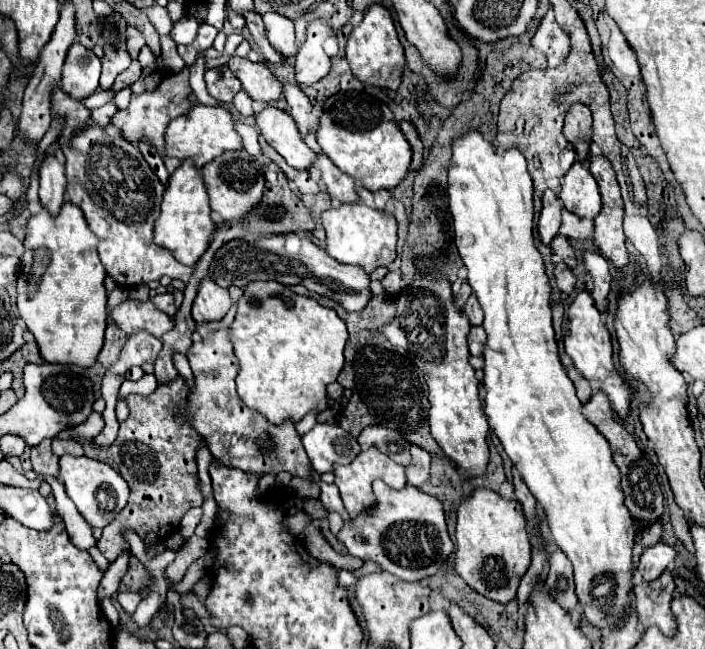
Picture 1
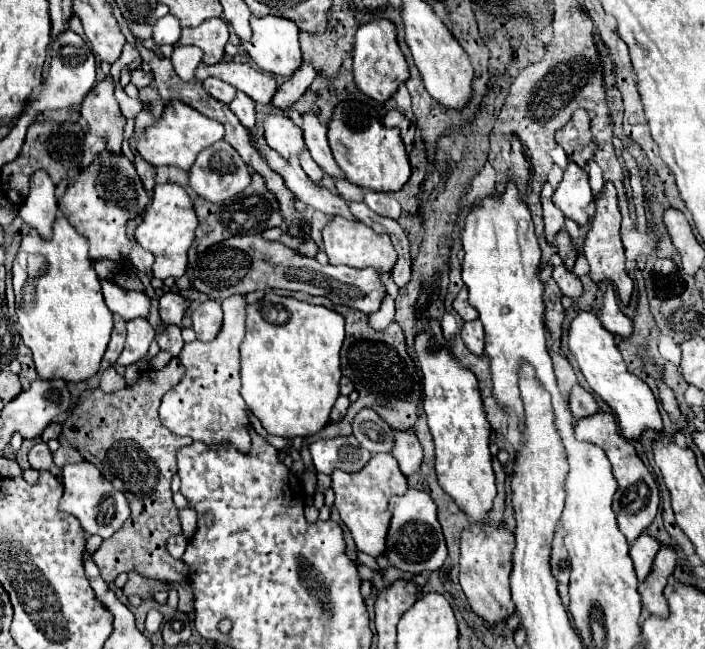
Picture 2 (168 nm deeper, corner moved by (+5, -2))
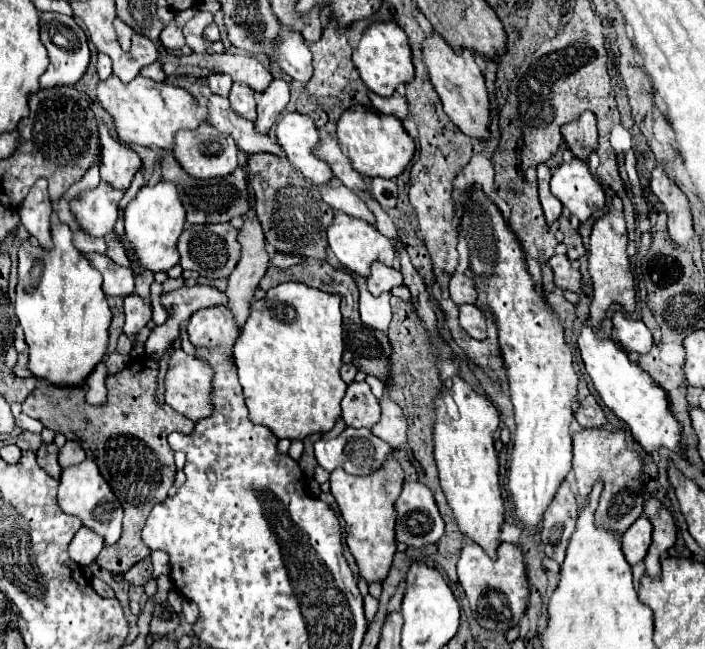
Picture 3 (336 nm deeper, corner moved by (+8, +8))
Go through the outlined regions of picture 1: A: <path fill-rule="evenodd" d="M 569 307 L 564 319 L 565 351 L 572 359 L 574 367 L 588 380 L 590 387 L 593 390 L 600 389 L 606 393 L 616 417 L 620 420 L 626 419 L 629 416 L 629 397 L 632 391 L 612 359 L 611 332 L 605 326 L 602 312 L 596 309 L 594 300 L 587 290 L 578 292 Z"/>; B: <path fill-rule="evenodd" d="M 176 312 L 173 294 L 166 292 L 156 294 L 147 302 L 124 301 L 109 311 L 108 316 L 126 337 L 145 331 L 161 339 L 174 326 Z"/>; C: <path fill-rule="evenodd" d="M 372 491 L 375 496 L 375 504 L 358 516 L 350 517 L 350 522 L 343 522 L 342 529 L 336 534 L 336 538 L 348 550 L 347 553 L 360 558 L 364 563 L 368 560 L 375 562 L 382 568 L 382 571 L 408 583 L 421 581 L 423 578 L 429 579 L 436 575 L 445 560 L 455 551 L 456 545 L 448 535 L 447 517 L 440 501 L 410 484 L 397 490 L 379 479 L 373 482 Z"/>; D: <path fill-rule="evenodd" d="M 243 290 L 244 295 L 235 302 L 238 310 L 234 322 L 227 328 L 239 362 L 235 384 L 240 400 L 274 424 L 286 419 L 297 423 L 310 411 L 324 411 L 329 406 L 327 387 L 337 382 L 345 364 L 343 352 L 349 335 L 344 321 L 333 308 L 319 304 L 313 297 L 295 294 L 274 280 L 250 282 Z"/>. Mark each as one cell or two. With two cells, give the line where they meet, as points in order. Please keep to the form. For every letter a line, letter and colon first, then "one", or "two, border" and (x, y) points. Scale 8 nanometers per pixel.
A: one
B: two, border (150, 300), (156, 308), (172, 317)
C: one
D: one

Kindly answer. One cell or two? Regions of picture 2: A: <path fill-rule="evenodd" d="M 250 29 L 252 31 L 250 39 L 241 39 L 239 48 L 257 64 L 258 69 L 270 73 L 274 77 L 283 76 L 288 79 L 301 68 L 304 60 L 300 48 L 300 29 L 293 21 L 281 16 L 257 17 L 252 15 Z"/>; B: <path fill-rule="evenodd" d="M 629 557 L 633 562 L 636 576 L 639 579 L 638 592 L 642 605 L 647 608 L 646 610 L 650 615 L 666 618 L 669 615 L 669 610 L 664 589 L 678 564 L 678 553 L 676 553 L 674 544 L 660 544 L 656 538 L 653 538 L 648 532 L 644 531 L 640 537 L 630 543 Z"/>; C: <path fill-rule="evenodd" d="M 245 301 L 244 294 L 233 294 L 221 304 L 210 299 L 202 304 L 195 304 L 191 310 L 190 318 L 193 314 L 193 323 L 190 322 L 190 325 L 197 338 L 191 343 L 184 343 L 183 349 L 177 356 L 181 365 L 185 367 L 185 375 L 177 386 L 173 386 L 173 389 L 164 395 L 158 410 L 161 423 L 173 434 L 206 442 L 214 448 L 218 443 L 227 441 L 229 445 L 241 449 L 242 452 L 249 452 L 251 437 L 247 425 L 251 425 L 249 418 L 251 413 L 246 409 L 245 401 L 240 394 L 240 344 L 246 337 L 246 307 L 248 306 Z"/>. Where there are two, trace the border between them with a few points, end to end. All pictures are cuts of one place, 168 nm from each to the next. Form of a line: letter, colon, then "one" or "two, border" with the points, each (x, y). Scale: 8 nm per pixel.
A: one
B: two, border (660, 544), (648, 573), (639, 583)
C: two, border (221, 304), (223, 318), (216, 336), (210, 341), (195, 339)

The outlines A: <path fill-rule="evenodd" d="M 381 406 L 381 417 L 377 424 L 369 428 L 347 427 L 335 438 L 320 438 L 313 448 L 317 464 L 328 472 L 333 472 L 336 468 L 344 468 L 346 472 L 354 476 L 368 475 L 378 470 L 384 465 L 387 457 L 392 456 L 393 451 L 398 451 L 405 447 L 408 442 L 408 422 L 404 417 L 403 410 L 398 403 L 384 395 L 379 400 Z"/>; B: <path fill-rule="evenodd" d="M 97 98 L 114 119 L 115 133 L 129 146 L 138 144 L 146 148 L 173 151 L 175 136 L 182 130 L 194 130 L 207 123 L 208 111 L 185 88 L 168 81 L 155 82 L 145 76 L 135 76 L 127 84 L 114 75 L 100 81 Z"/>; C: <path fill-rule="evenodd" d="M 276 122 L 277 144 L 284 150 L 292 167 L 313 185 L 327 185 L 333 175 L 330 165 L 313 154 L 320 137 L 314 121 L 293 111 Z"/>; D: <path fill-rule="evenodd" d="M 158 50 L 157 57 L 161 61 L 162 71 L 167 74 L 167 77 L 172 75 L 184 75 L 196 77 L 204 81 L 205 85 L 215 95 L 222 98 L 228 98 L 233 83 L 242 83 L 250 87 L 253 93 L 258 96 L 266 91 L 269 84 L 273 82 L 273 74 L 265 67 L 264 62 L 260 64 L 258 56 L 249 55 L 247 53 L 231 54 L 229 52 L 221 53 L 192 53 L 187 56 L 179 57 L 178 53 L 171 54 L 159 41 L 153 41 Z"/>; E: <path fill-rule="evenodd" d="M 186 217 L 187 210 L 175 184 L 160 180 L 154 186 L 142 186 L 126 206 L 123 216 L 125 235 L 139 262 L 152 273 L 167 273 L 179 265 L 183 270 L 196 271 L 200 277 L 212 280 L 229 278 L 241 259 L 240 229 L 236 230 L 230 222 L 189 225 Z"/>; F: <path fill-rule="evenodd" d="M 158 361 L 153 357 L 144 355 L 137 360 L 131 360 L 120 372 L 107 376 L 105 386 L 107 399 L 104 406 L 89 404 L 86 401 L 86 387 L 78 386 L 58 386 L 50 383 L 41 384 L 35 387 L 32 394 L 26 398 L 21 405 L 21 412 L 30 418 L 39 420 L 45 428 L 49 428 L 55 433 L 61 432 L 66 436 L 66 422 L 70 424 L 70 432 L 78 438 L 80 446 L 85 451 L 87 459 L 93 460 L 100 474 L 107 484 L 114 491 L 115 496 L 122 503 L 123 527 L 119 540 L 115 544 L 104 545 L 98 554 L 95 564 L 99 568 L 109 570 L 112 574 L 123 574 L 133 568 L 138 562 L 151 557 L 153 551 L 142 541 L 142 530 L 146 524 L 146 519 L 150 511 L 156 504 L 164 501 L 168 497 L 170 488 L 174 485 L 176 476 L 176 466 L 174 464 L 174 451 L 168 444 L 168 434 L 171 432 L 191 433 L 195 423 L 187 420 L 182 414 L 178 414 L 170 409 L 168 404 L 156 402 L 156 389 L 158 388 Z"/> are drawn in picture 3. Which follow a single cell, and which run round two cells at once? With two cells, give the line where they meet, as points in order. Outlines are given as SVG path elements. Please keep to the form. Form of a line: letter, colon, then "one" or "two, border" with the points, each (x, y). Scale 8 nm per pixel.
A: two, border (371, 429), (382, 439), (392, 451)
B: one
C: one
D: two, border (204, 80), (211, 73), (221, 72), (228, 74), (233, 82)
E: two, border (186, 223), (176, 243), (179, 264)
F: one

